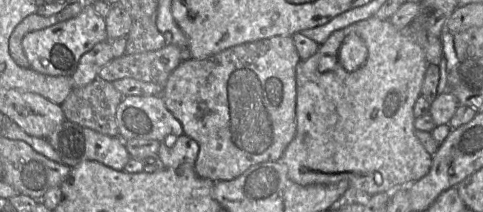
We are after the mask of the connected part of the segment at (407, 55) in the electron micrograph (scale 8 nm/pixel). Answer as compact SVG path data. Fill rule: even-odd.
M375 16L355 22L345 28L334 31L328 39L319 46L317 52L306 60L300 60L296 66L296 133L292 141L286 147L281 159L286 165L289 178L296 184L307 186L313 184L332 184L342 180L366 196L377 193L392 193L394 190L406 187L424 177L430 170L432 155L429 154L415 137L413 107L417 98L421 95L421 86L424 74L428 66L423 49L409 38L404 30L397 29L388 19L381 20ZM358 34L367 47L365 62L354 71L347 71L338 59L338 50L347 35Z

